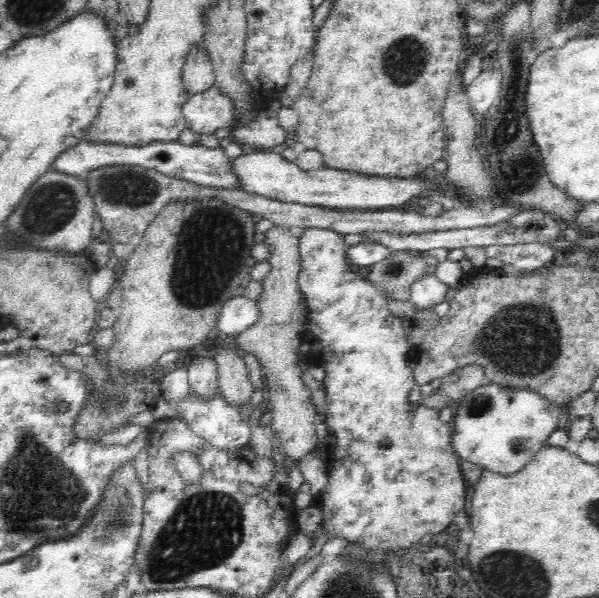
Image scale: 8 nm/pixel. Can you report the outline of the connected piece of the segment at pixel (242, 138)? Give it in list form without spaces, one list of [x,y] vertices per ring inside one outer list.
[[[279,100],[271,101],[269,107],[261,111],[248,124],[241,124],[230,129],[229,136],[232,142],[246,151],[268,151],[281,146],[289,136],[289,132],[279,125],[277,118],[281,107]]]

